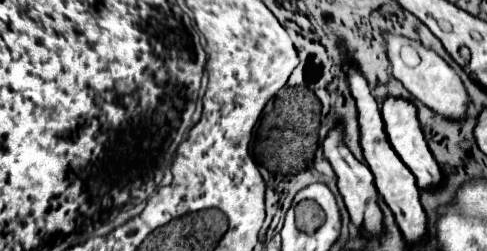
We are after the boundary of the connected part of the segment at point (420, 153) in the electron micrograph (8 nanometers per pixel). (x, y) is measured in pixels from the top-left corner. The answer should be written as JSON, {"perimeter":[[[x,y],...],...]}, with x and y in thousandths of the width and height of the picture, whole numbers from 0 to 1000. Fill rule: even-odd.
{"perimeter":[[[797,382],[789,398],[789,414],[784,414],[784,470],[789,470],[793,534],[797,534],[797,558],[801,558],[805,590],[813,598],[821,637],[842,669],[842,685],[854,701],[858,741],[862,749],[899,741],[903,717],[908,717],[908,685],[903,685],[891,622],[879,598],[879,574],[871,558],[871,534],[867,534],[867,510],[862,510],[862,478],[858,478],[858,438],[854,438],[850,406],[834,398],[834,390]]]}

